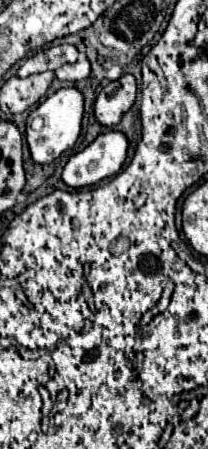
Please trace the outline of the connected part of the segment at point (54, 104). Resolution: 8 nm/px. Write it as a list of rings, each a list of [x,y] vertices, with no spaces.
[[[64,87],[44,99],[38,109],[34,109],[26,119],[26,143],[30,149],[30,157],[38,165],[48,165],[54,159],[58,159],[64,151],[72,149],[78,135],[80,135],[80,123],[84,113],[84,97],[74,87]]]

